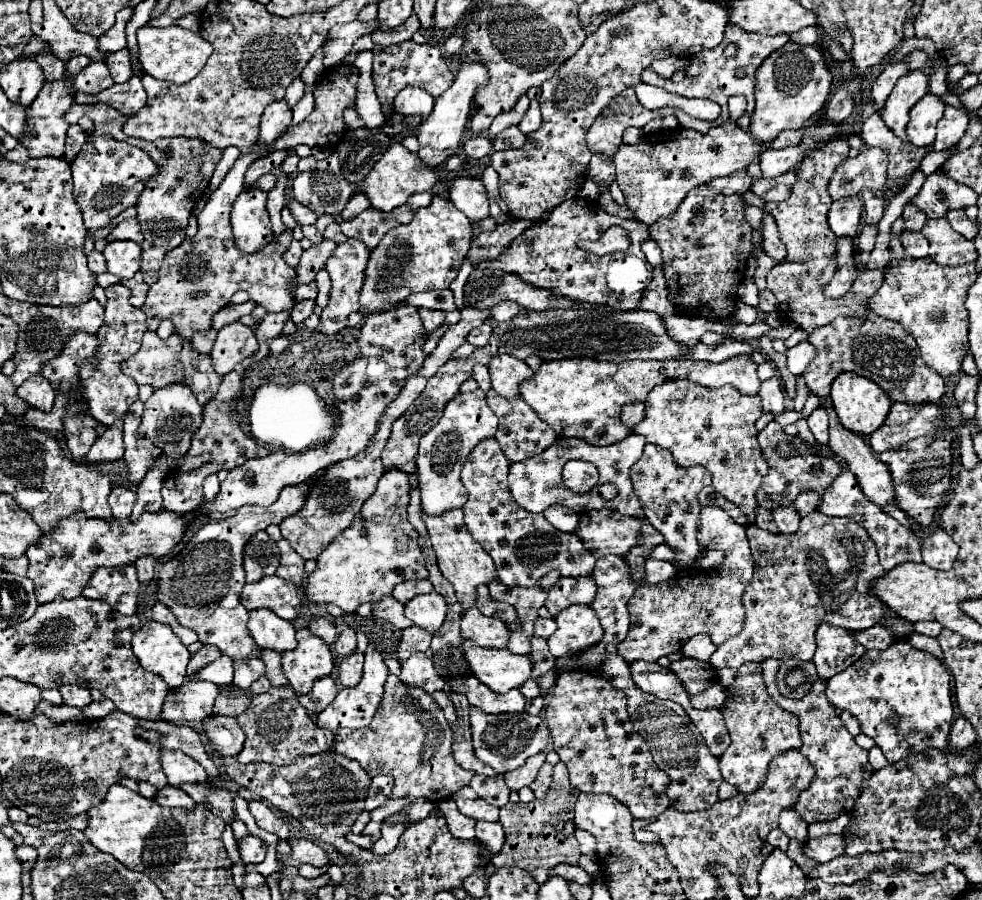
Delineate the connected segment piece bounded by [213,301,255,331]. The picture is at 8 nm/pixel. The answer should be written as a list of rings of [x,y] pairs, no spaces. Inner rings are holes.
[[[247,301],[247,303],[243,303],[243,305],[227,305],[227,307],[223,307],[223,311],[219,311],[215,317],[213,317],[213,329],[221,329],[221,327],[225,327],[227,323],[233,323],[233,321],[237,321],[239,317],[243,317],[243,315],[249,315],[251,311],[253,311],[253,307],[255,307],[255,303],[253,301]]]

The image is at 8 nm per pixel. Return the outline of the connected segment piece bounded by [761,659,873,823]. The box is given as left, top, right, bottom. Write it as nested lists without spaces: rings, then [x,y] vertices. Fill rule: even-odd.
[[[767,659],[761,665],[763,665],[763,679],[765,679],[765,685],[767,685],[767,691],[771,693],[771,697],[785,711],[793,711],[795,715],[799,715],[799,721],[801,721],[799,729],[801,729],[801,737],[803,737],[801,753],[807,757],[807,761],[811,761],[811,765],[815,767],[815,773],[817,773],[811,787],[807,791],[803,791],[803,795],[799,795],[799,803],[795,803],[793,809],[807,823],[829,821],[829,819],[837,819],[843,813],[849,813],[855,803],[855,795],[859,795],[859,787],[861,787],[863,779],[869,779],[873,775],[873,767],[867,761],[867,751],[861,749],[855,743],[853,735],[845,729],[845,725],[837,713],[837,707],[833,707],[829,703],[829,699],[825,697],[827,681],[817,679],[811,683],[811,689],[805,693],[803,699],[789,699],[789,697],[781,695],[777,689],[777,671],[779,671],[781,663],[775,659]]]

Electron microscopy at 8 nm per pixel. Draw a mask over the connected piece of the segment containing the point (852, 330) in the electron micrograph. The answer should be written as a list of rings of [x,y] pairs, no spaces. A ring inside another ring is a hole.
[[[867,309],[863,319],[837,317],[833,323],[815,329],[807,341],[817,349],[817,357],[807,365],[803,375],[815,395],[829,395],[833,379],[845,371],[875,381],[895,403],[937,403],[945,393],[943,377],[923,363],[913,335],[909,335],[903,325],[883,319],[871,309]]]

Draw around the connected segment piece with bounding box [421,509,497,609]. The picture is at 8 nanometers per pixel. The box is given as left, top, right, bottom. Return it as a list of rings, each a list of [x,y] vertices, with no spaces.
[[[453,509],[453,511],[445,511],[443,515],[425,515],[421,513],[429,537],[431,537],[431,545],[437,557],[437,565],[439,571],[443,573],[445,579],[449,579],[455,587],[455,595],[457,601],[461,603],[463,609],[473,607],[475,605],[475,589],[481,583],[487,583],[487,579],[495,579],[497,571],[493,565],[493,559],[483,551],[483,547],[471,537],[471,533],[467,531],[465,523],[463,523],[463,511],[461,509]]]

